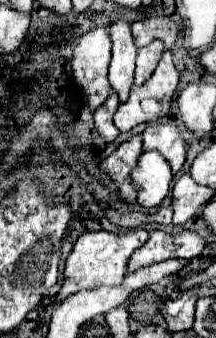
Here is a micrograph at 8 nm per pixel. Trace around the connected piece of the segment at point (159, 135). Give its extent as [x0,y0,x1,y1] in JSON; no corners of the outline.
[142,123,186,175]

